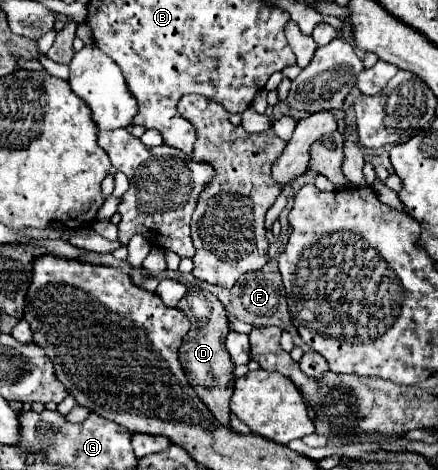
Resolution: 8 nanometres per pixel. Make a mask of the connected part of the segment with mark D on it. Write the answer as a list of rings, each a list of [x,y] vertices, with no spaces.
[[[189,290],[177,304],[181,312],[187,314],[191,320],[191,332],[183,338],[183,344],[179,346],[179,362],[185,370],[187,380],[191,382],[197,396],[203,400],[203,404],[213,412],[213,416],[229,426],[229,398],[233,394],[233,368],[227,350],[225,350],[225,336],[229,332],[227,324],[227,312],[219,298],[215,298],[207,290]]]

